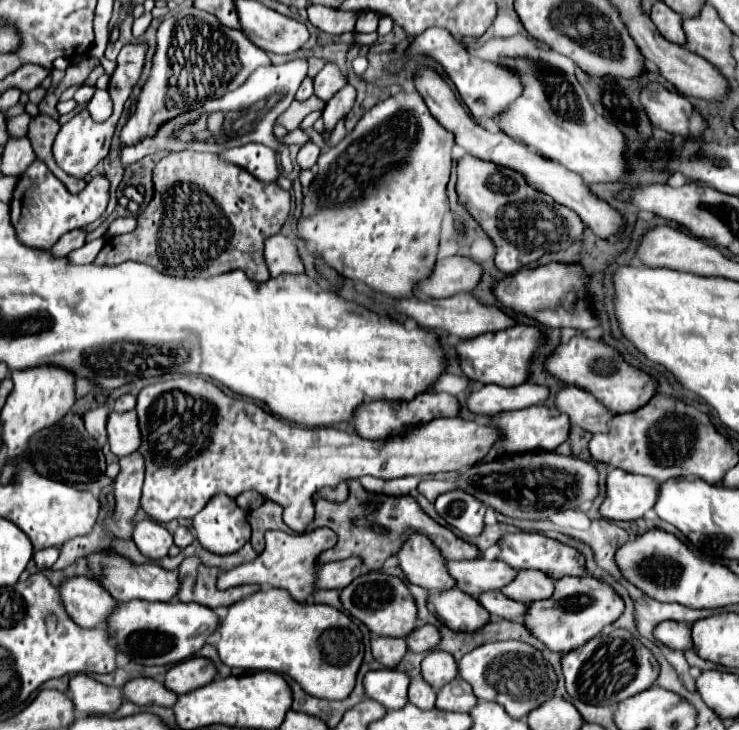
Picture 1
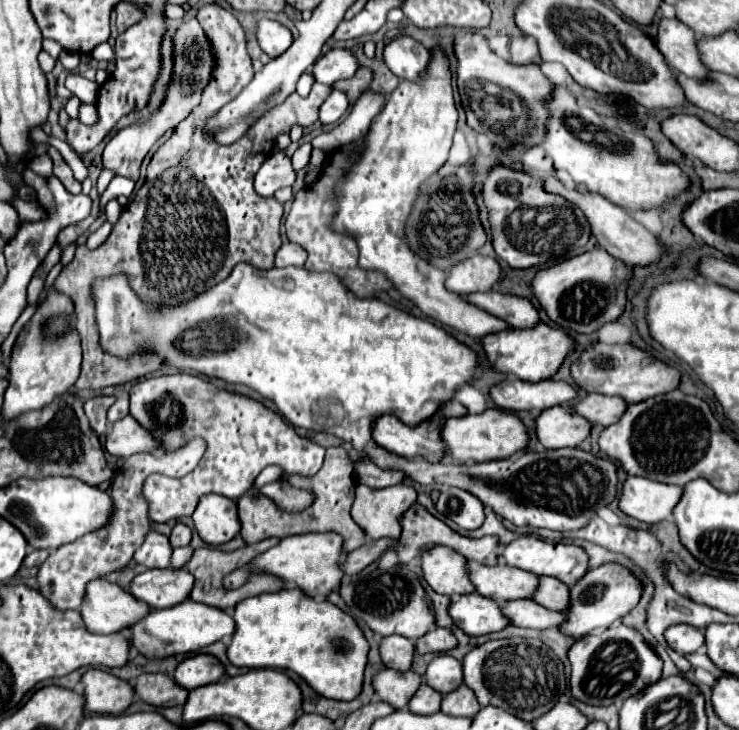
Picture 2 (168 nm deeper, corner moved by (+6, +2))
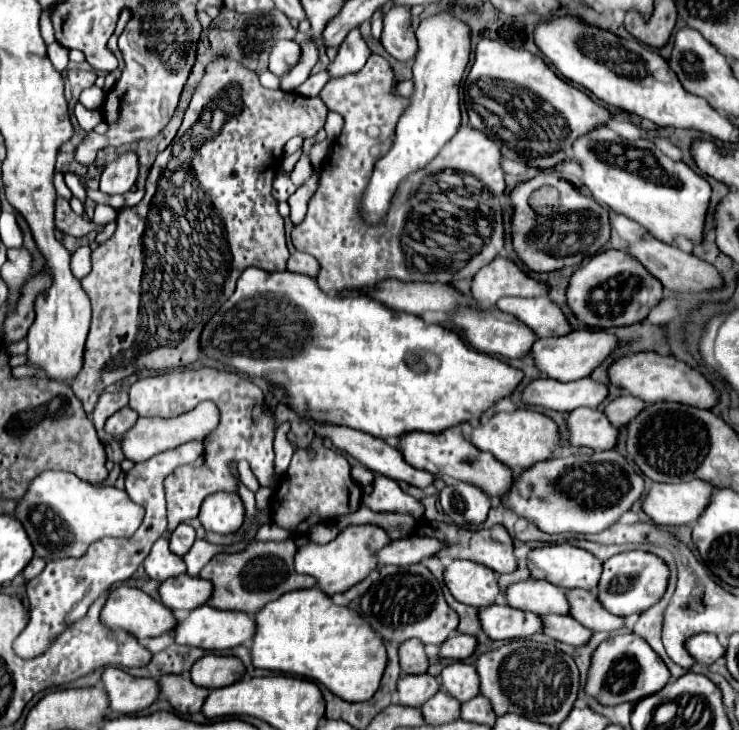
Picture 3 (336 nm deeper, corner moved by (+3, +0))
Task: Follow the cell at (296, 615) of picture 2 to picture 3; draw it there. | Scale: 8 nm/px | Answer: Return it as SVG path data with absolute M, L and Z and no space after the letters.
M311 587L311 589L299 589L299 591L289 591L281 595L279 599L267 603L261 611L255 613L255 625L257 629L255 629L253 645L251 645L251 663L255 667L281 671L281 673L293 673L311 681L319 681L333 695L351 703L369 701L379 689L379 681L387 663L383 641L375 635L369 623L365 623L363 617L359 617L349 607L335 605L329 597L325 597L321 589Z

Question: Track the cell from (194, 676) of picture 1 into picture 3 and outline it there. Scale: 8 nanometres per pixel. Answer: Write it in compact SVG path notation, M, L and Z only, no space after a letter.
M205 655L193 663L189 675L195 685L205 689L217 689L239 681L245 675L245 667L237 657Z

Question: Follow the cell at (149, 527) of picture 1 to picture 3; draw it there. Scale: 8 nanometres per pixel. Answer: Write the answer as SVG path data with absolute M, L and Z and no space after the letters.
M165 537L157 539L151 553L143 561L143 567L145 567L145 573L157 581L165 581L167 577L177 577L177 575L185 573L183 559L177 557L175 553L171 553L169 541Z

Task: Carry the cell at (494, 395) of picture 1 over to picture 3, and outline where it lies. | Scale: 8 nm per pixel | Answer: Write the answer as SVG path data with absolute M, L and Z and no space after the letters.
M541 377L531 381L521 393L521 401L525 405L535 405L561 413L573 411L577 407L595 409L605 397L607 397L607 387L587 377L569 383Z

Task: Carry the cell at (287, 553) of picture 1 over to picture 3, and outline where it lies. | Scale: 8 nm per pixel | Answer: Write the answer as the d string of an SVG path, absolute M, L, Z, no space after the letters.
M351 525L351 527L343 529L327 545L319 545L319 543L313 543L313 541L307 541L305 545L301 545L297 549L297 553L295 553L295 571L315 577L317 579L317 587L325 595L331 597L335 593L343 593L343 591L351 589L355 583L363 581L377 567L373 555L387 541L391 541L391 539L377 525Z

